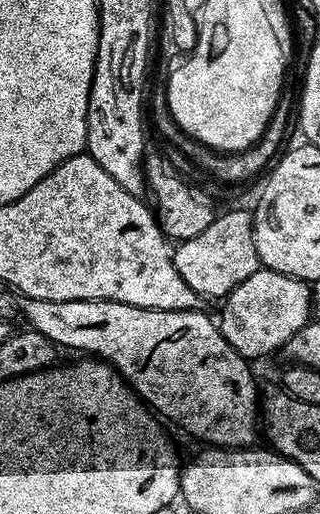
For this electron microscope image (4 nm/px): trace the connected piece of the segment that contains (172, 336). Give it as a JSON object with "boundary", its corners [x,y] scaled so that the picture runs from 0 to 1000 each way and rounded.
{"boundary":[[[69,580],[63,611],[91,640],[150,654],[150,661],[184,677],[256,681],[259,691],[303,693],[344,706],[406,757],[444,776],[484,807],[509,815],[534,813],[556,829],[572,829],[631,864],[669,872],[781,872],[797,866],[794,827],[813,821],[813,765],[794,745],[784,706],[756,696],[700,661],[678,625],[653,619],[631,603],[566,603],[513,607],[425,599],[413,591],[316,588],[313,584],[113,584]]]}

